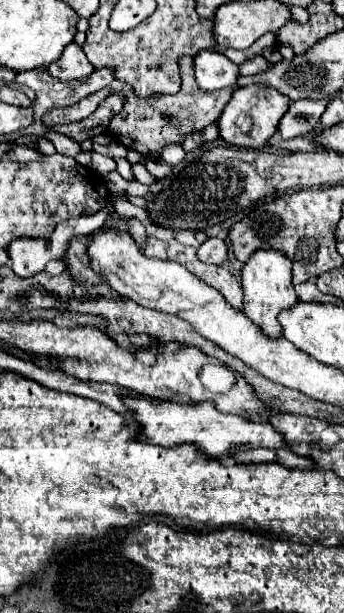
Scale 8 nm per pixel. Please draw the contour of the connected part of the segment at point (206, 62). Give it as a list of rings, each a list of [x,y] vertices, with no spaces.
[[[200,52],[194,56],[196,82],[202,90],[216,92],[222,88],[236,90],[238,66],[220,52]]]

